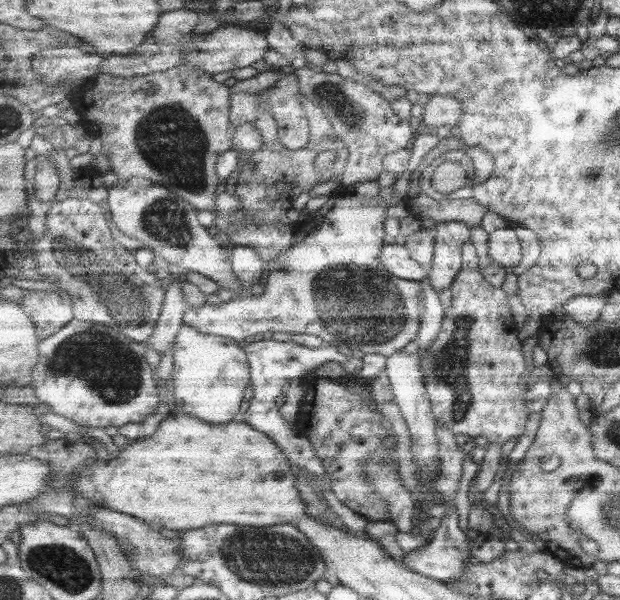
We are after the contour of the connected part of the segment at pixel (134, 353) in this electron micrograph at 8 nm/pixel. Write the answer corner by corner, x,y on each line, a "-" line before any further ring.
72,320
60,332
56,332
56,336
50,336
40,344
40,364
32,374
30,386
34,388
34,394
40,400
42,408
50,408
52,414
72,420
80,428
106,430
108,426
112,426
120,430
126,424
144,424
144,420
156,412
160,402
158,400
160,378
154,378
154,370
146,362
146,350
148,350
146,342
138,344
126,334
122,334
118,328
106,328
100,324
90,326

